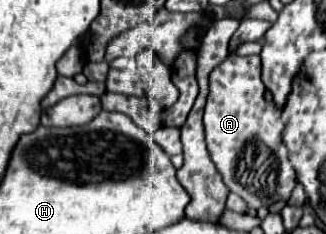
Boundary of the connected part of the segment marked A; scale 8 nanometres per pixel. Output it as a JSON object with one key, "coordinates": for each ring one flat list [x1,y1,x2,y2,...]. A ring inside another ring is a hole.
{"coordinates":[[228,54,228,58,218,64,210,74,210,94,204,110,204,132,206,144,216,170,220,172,224,184,230,192,238,194,248,208,270,206,280,200,290,200,292,190,296,188,296,172,282,150,282,114,274,102,264,100,264,84,260,80,260,56,238,56]]}

